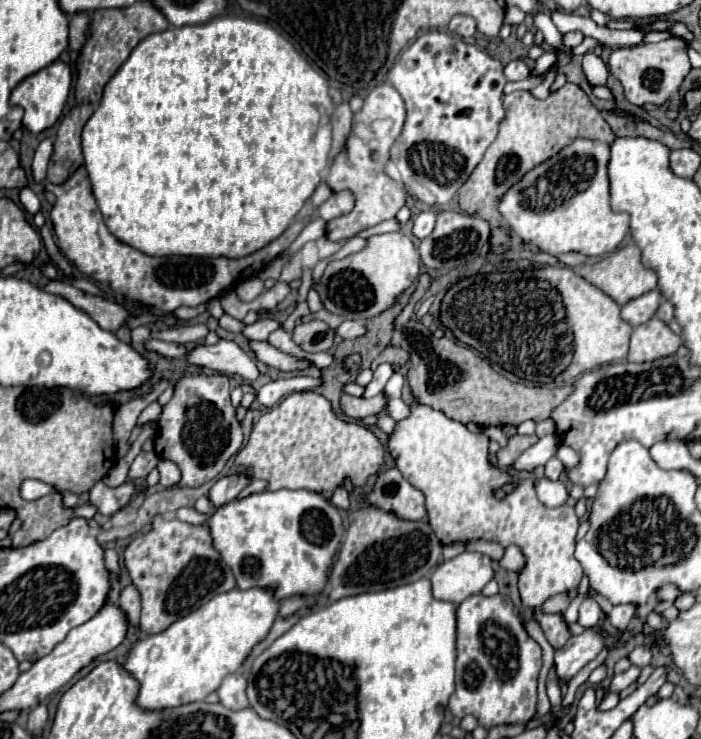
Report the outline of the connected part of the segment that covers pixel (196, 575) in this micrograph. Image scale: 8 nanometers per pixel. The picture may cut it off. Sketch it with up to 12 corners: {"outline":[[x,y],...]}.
{"outline":[[155,515],[123,559],[147,635],[235,587],[205,525]]}

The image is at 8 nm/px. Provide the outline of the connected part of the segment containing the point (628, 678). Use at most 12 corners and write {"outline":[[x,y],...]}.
{"outline":[[631,665],[625,673],[613,675],[609,691],[621,693],[637,681],[641,669]]}

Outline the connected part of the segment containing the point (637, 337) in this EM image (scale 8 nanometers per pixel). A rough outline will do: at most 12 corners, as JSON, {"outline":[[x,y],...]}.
{"outline":[[661,319],[633,331],[627,361],[669,357],[681,347]]}

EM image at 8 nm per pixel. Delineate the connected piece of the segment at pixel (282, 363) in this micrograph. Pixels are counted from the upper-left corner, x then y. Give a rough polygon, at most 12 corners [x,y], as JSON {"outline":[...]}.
{"outline":[[267,341],[255,343],[259,361],[281,371],[305,369],[311,363],[295,359]]}

